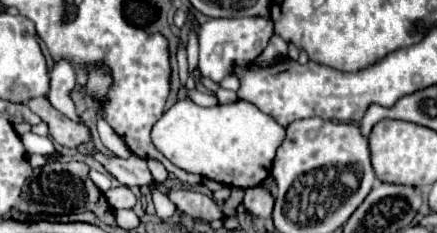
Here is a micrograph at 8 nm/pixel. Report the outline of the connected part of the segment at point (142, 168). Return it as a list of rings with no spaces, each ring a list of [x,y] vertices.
[[[93,151],[89,157],[93,157],[95,161],[99,161],[121,185],[127,187],[145,187],[151,181],[149,169],[147,169],[147,161],[139,159],[137,155],[131,155],[129,159],[119,159],[115,155],[105,155],[101,151]]]

